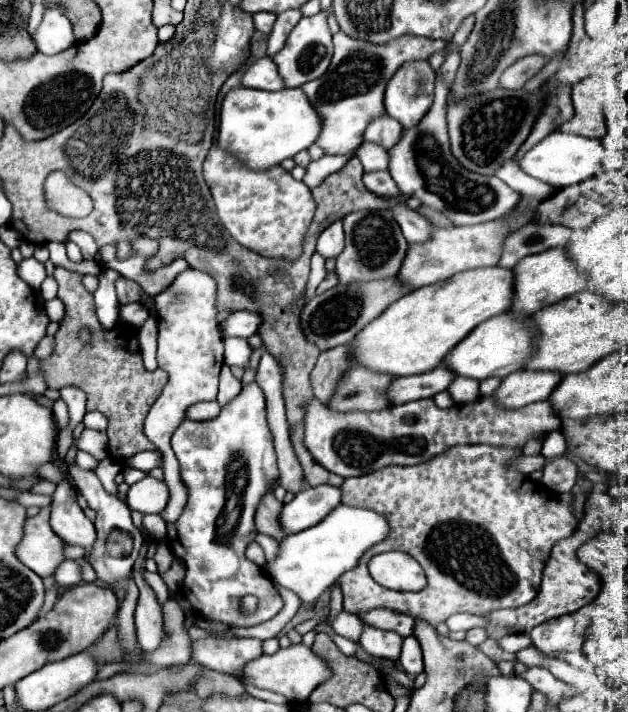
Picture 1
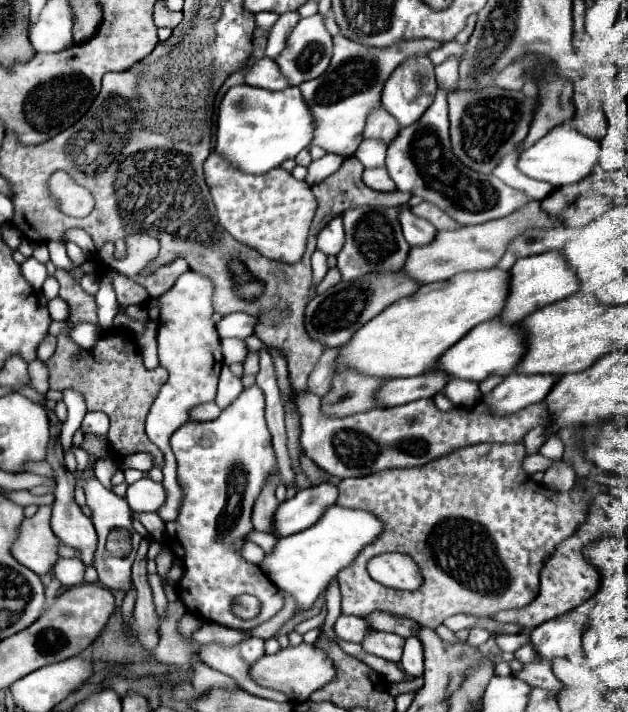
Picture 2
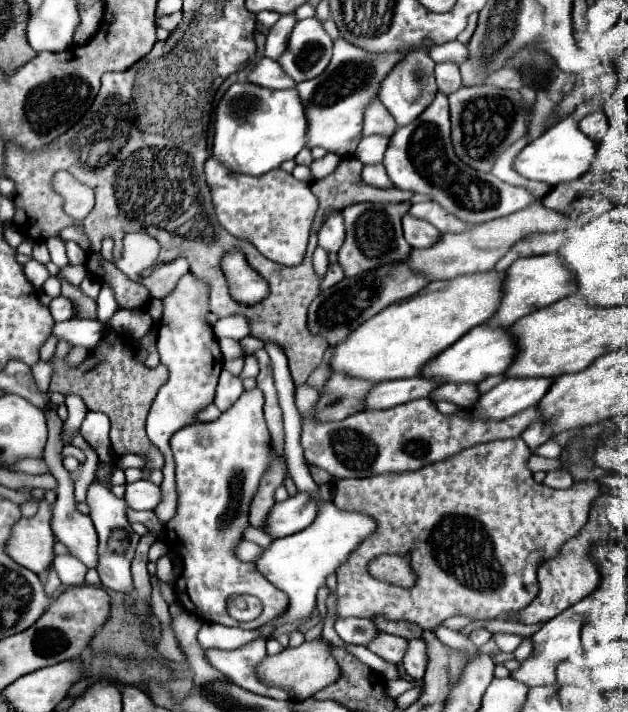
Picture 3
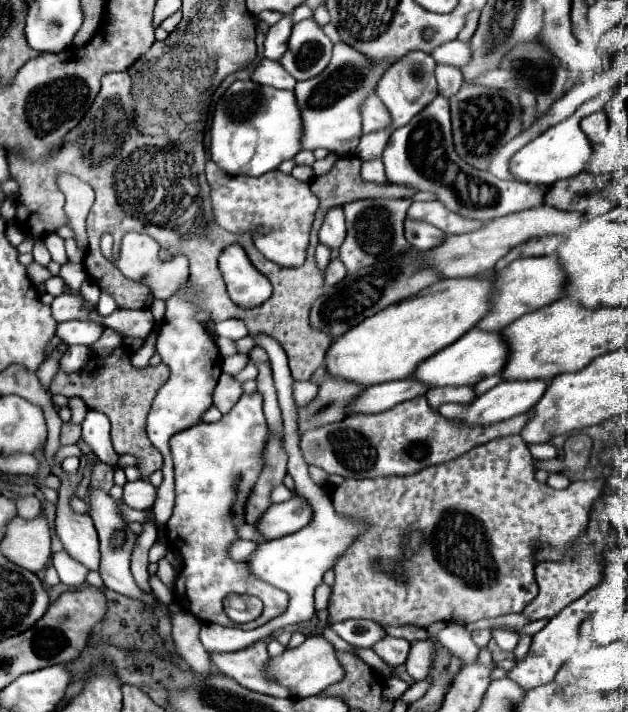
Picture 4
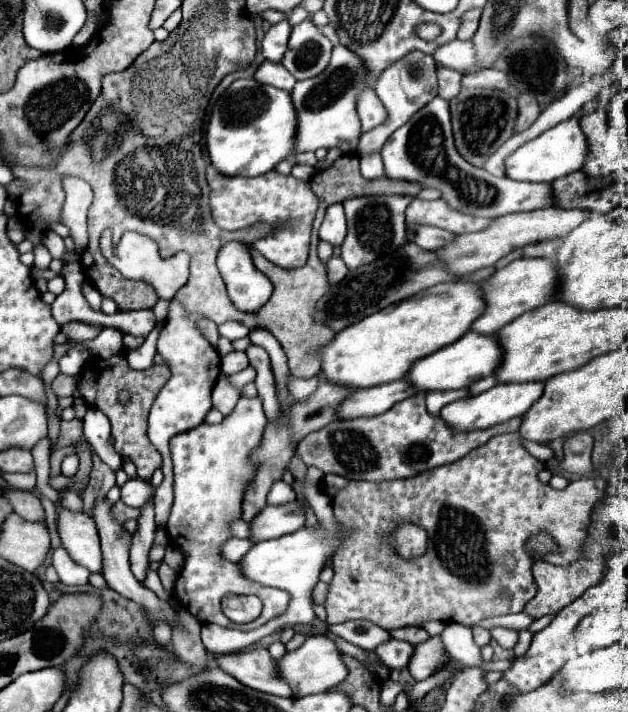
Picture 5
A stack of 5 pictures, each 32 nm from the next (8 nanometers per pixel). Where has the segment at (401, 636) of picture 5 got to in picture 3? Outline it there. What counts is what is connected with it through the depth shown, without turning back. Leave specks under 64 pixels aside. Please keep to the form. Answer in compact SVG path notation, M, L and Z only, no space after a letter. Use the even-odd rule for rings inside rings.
M374 616L372 622L374 622L374 626L380 632L388 632L388 634L394 634L394 636L402 636L406 640L420 638L422 636L422 628L418 628L412 622L394 622L394 620L386 620L384 616Z

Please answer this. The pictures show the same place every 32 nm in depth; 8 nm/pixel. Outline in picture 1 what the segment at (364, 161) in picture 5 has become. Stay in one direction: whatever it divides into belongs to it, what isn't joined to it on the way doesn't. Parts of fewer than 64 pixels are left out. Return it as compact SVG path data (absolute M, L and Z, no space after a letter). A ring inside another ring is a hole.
M368 172L364 174L364 186L382 196L382 198L396 198L396 196L402 196L396 188L396 182L392 180L390 172Z

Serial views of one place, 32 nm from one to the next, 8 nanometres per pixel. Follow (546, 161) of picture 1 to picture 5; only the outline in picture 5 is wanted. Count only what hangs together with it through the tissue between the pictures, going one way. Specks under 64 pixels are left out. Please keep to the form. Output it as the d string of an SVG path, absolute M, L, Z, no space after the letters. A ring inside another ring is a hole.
M600 99L586 103L572 118L560 122L558 126L542 132L538 138L526 142L520 146L514 154L506 158L506 174L512 180L526 180L526 182L554 182L556 178L568 176L572 172L582 170L586 158L588 158L588 142L584 132L580 130L580 118L594 112L603 106Z

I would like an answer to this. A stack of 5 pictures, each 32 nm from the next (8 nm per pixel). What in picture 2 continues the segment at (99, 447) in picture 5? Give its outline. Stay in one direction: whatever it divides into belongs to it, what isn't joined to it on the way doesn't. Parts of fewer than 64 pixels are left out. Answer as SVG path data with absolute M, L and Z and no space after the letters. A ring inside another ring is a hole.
M88 412L84 416L82 430L98 434L98 436L106 436L106 432L108 432L108 418L102 412Z

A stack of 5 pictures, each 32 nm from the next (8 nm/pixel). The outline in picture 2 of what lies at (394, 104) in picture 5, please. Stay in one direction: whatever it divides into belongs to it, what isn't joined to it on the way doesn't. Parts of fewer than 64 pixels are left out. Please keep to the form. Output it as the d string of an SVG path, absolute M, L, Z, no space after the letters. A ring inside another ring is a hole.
M418 56L414 60L406 60L404 64L400 64L388 78L382 92L382 106L400 122L400 126L412 126L432 104L434 92L436 92L434 66L428 56ZM362 140L354 156L364 164L364 168L382 168L386 162L386 148L384 144L376 144L376 140Z

